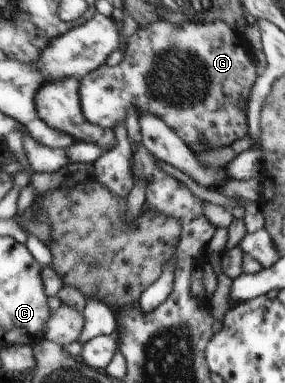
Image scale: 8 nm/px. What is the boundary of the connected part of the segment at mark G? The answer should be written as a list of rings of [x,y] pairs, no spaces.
[[[158,19],[151,25],[140,25],[125,45],[123,59],[116,66],[103,64],[80,79],[81,105],[92,124],[116,131],[127,119],[127,111],[134,107],[138,115],[147,113],[161,118],[189,149],[199,154],[230,146],[248,133],[246,101],[258,76],[257,67],[250,58],[246,38],[223,20],[181,25]]]

